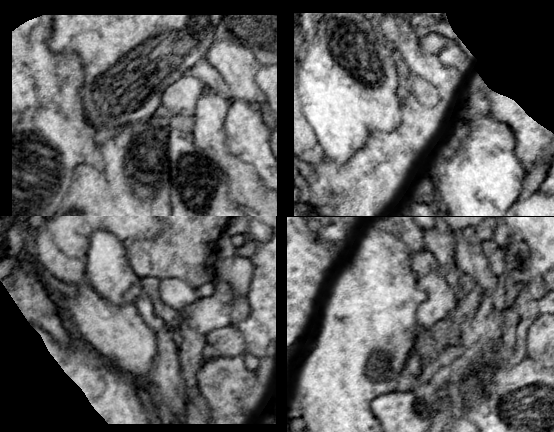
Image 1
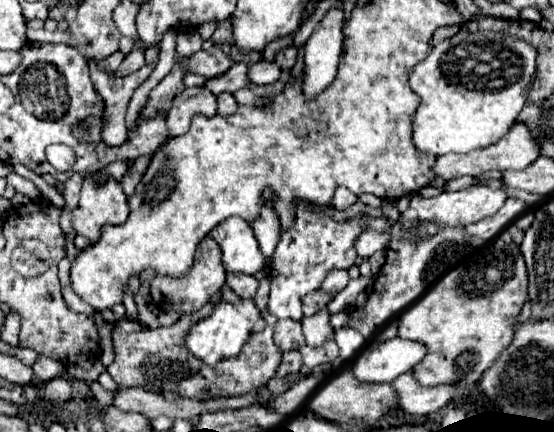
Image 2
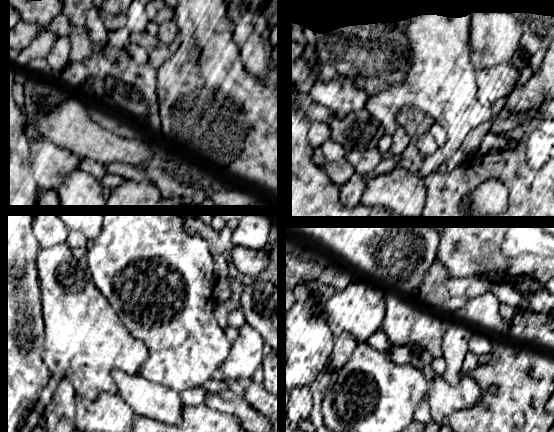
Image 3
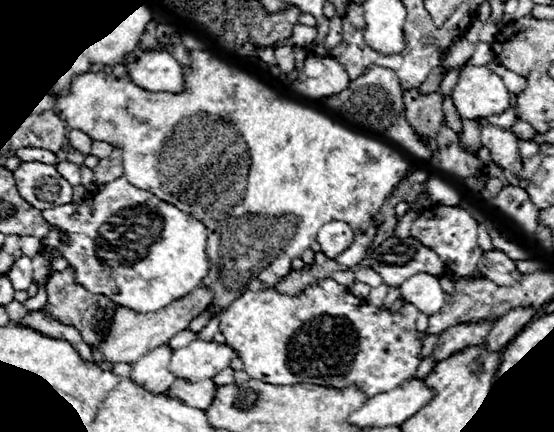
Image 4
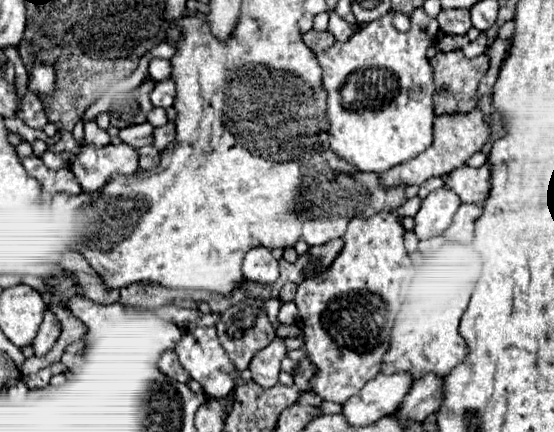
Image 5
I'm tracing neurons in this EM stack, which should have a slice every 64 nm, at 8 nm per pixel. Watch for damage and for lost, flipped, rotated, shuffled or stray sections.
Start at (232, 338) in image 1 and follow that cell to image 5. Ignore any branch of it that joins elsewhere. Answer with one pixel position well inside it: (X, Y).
(209, 418)

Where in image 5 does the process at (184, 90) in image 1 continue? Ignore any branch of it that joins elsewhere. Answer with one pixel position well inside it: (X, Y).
(462, 230)

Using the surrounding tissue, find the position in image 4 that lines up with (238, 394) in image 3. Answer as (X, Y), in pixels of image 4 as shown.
(457, 319)

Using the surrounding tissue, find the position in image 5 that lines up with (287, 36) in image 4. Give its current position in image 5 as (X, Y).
(75, 117)

